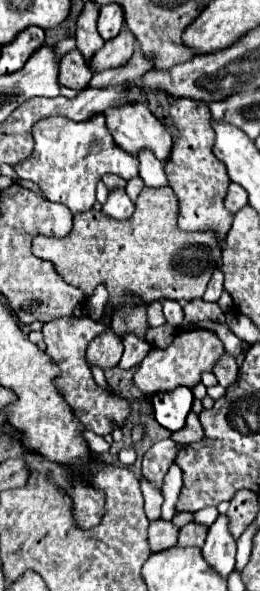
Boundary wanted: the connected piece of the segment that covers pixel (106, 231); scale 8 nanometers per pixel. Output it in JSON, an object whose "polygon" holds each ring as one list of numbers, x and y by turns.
{"polygon":[[170,186,144,188,136,200,136,210,128,220,112,220,102,216,98,210,86,210,74,216,74,228,66,238,56,240,56,238,38,236,34,238,32,252,42,260,50,260,56,266,58,274,68,284,74,284,80,290,84,290,86,296,92,296,94,288,104,282,108,286,110,302,114,306,122,302,122,296,126,290,138,294,146,302,166,300,166,298,170,300,202,298,214,268,218,268,222,262,222,240,212,230,182,232,176,224,178,212,180,212,178,200]]}

